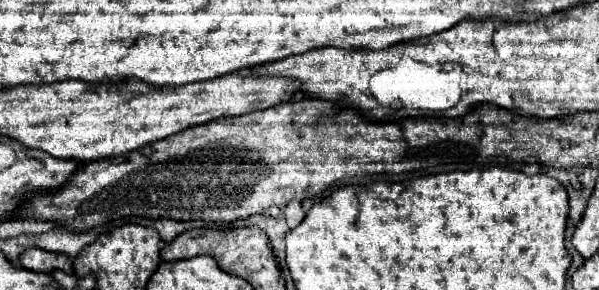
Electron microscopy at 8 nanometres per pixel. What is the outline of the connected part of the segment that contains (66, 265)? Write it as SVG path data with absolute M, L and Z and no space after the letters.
M28 248L22 256L20 256L20 264L28 270L36 270L36 272L52 272L52 270L62 270L66 274L74 274L72 268L72 258L64 256L64 254L56 254L56 252L48 252L42 248Z

